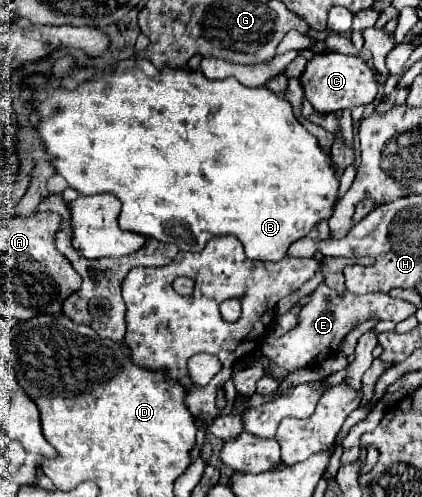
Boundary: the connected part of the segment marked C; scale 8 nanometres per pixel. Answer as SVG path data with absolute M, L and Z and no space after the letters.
M342 53L314 55L314 59L308 61L300 83L304 87L304 97L318 113L338 113L344 109L354 109L358 105L368 105L376 99L378 93L378 81L366 61Z

